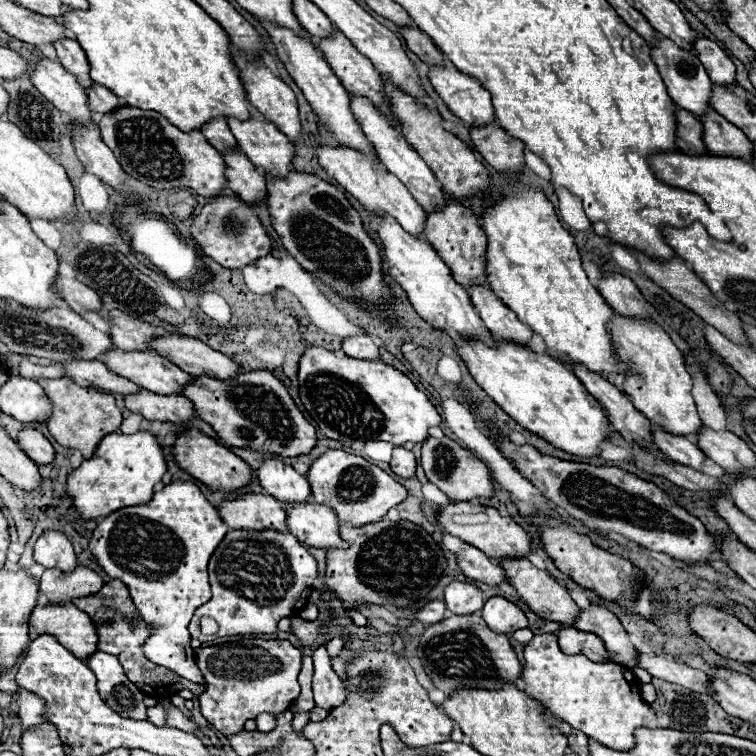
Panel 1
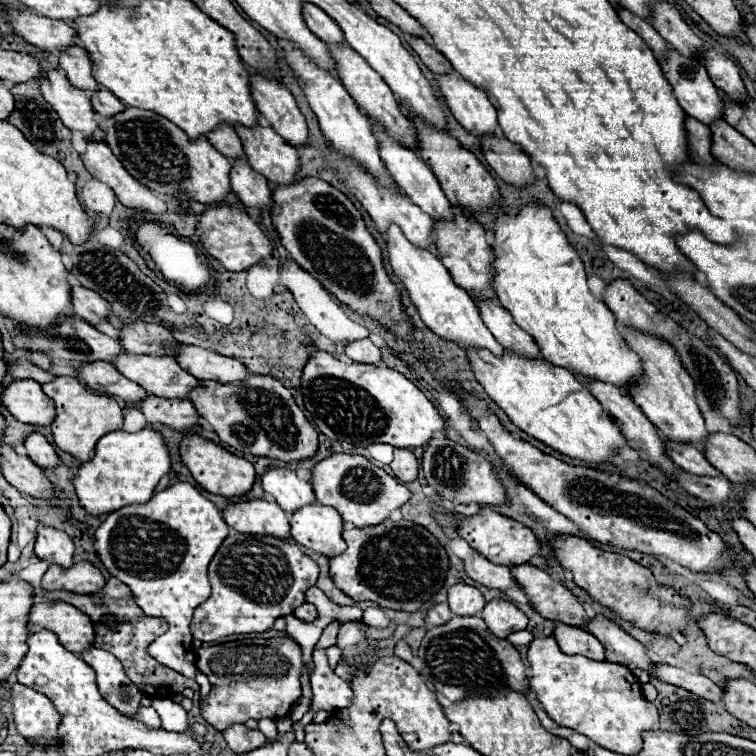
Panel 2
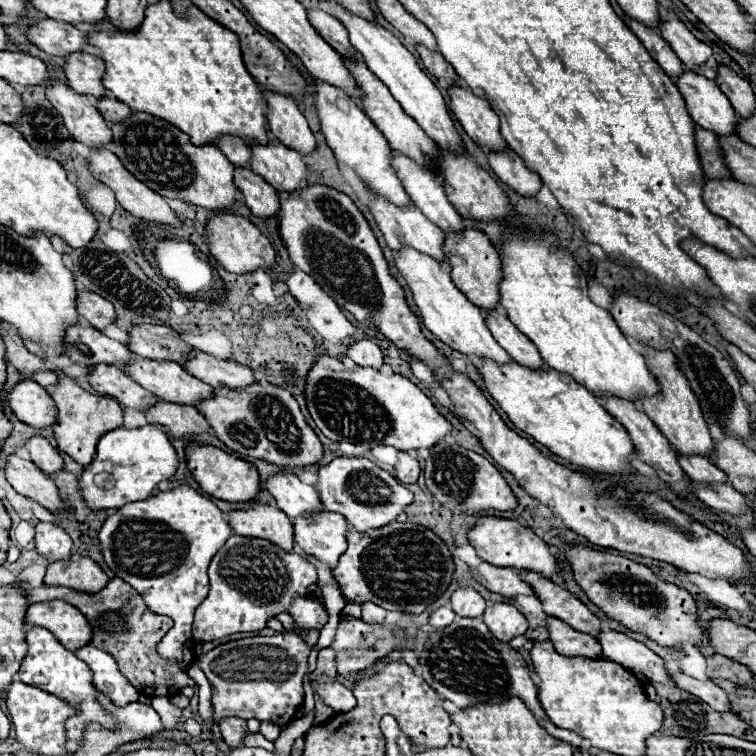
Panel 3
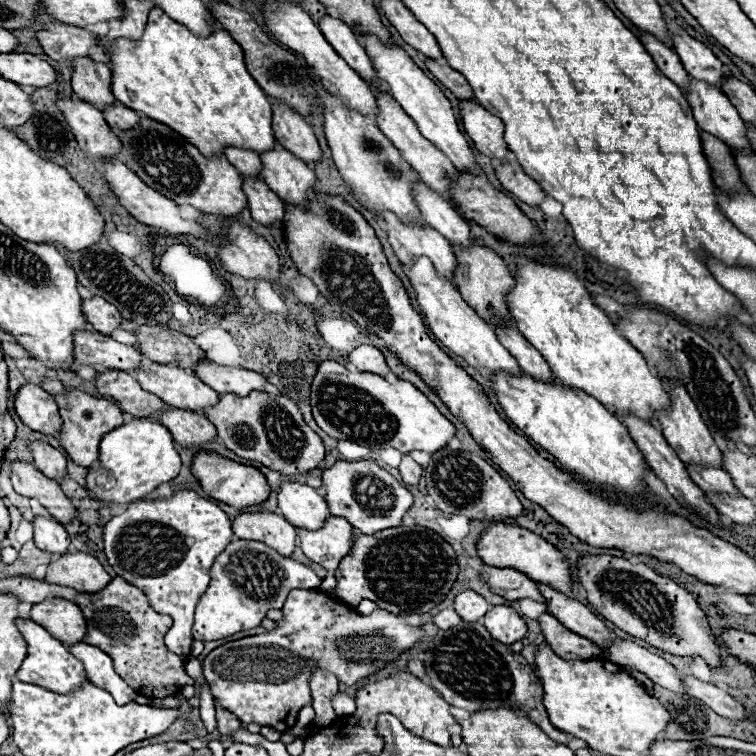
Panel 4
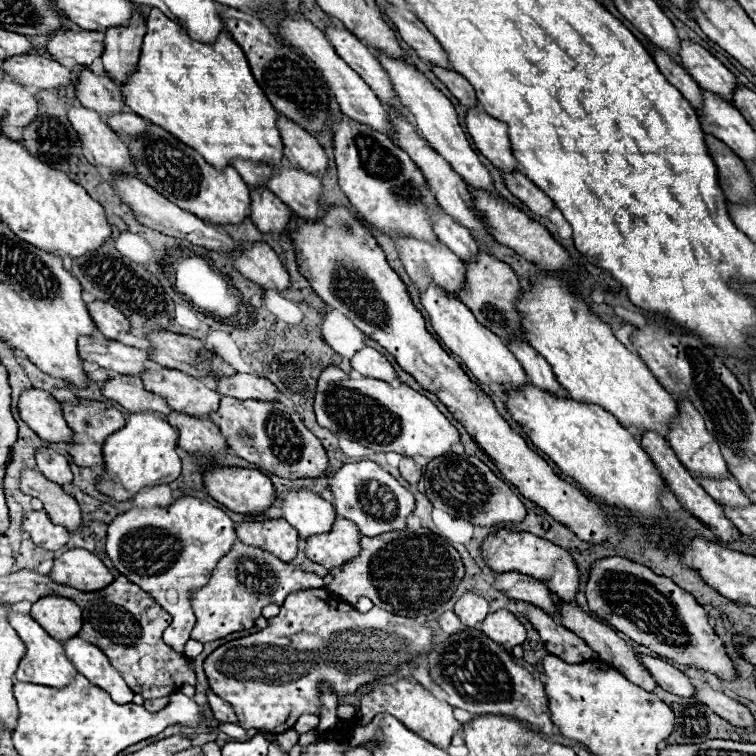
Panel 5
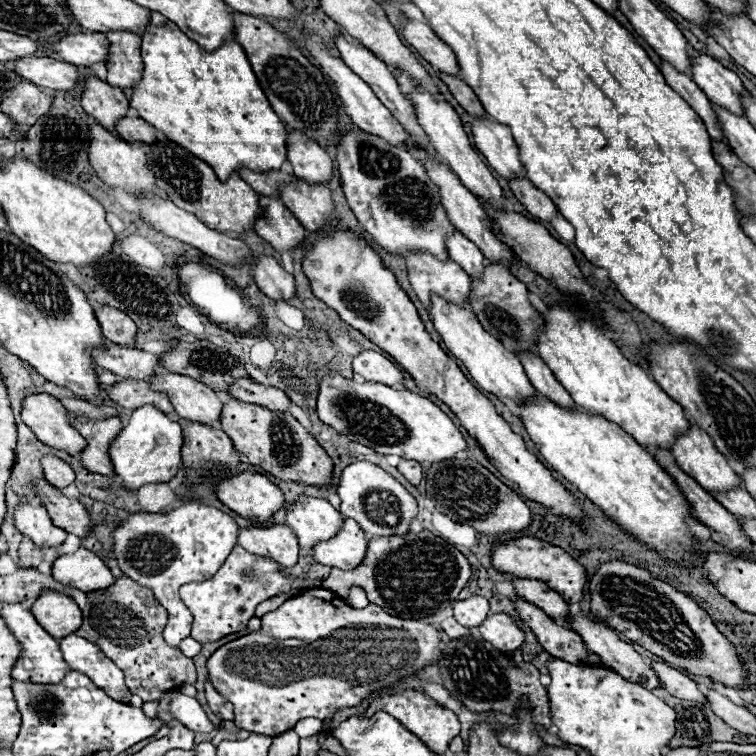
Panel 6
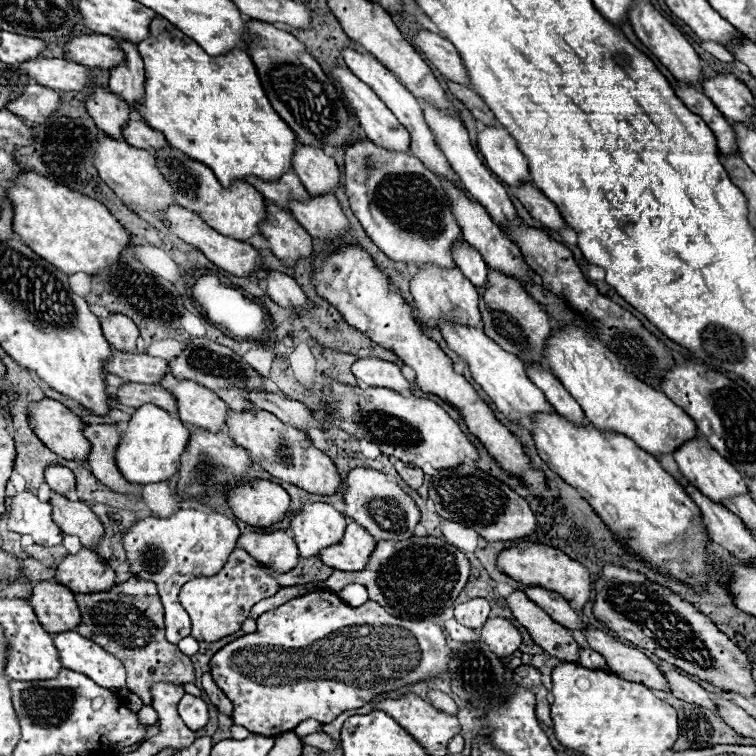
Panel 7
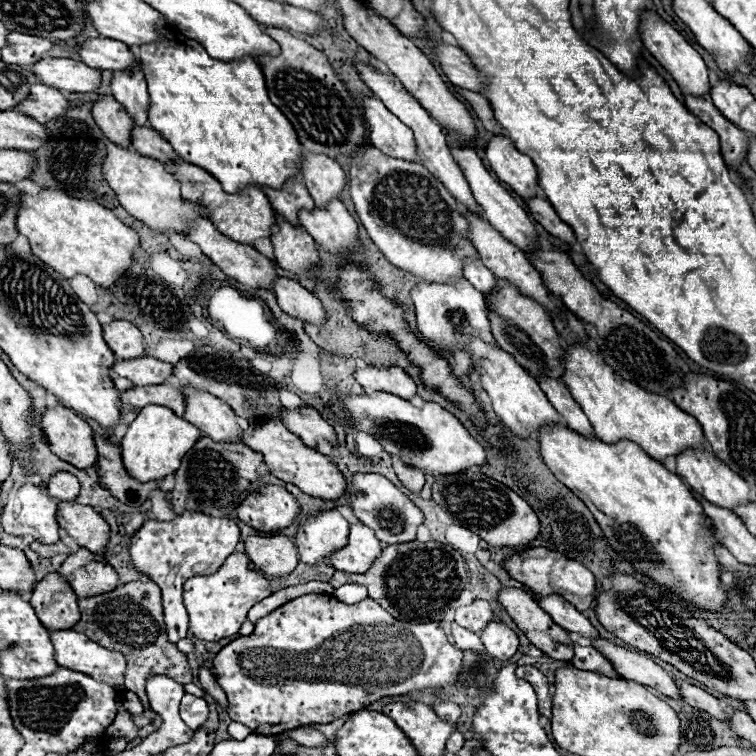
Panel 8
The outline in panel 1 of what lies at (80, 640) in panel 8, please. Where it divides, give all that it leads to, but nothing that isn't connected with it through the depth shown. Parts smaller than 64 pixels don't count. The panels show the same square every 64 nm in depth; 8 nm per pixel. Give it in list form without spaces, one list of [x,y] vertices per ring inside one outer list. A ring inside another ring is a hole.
[[[96,652],[88,658],[86,664],[96,674],[100,698],[108,704],[108,708],[132,720],[146,720],[144,694],[126,678],[116,656]]]

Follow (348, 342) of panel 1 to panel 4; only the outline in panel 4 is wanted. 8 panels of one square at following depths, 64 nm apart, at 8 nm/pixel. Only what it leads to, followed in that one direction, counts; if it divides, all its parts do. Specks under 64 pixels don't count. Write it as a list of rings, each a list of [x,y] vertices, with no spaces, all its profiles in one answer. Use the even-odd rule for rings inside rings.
[[[360,344],[360,348],[354,348],[352,354],[348,354],[348,358],[350,358],[350,362],[354,362],[358,366],[358,370],[374,372],[380,376],[386,376],[386,372],[388,372],[382,352],[370,344]]]

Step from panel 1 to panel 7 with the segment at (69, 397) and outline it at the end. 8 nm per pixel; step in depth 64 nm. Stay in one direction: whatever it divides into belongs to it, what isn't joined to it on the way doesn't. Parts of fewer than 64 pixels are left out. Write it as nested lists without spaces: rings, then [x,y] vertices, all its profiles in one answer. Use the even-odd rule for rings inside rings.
[[[86,424],[84,436],[92,446],[92,450],[88,454],[90,472],[100,482],[104,482],[110,490],[140,496],[142,486],[132,484],[126,478],[122,478],[122,474],[120,474],[120,470],[116,466],[116,460],[114,460],[116,446],[120,442],[118,426],[116,424]]]

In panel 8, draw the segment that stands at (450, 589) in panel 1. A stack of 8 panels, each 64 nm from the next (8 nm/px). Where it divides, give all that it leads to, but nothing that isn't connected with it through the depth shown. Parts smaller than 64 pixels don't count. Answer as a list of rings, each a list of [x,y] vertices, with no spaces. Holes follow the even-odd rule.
[[[474,600],[468,606],[456,608],[454,622],[460,624],[460,626],[464,626],[464,628],[470,628],[472,632],[480,632],[480,630],[486,628],[486,624],[490,622],[490,618],[492,618],[490,604],[486,600]]]

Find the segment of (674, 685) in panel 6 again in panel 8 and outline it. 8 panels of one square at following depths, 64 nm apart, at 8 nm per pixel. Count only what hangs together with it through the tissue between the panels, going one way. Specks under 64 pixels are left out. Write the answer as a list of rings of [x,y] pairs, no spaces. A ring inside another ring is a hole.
[[[676,680],[676,686],[680,688],[680,694],[682,694],[682,700],[698,710],[704,710],[704,712],[710,712],[712,716],[716,716],[718,720],[728,720],[728,712],[726,708],[722,708],[722,704],[718,702],[718,698],[706,694],[702,688],[698,686],[692,686],[688,684],[686,680]]]

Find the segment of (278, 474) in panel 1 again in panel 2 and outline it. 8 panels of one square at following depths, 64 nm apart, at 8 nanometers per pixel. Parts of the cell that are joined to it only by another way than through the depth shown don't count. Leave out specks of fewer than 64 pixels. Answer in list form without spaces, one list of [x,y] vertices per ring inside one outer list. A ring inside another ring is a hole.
[[[268,466],[262,474],[262,488],[276,498],[286,514],[294,514],[298,508],[314,504],[316,500],[312,484],[300,480],[290,468]]]

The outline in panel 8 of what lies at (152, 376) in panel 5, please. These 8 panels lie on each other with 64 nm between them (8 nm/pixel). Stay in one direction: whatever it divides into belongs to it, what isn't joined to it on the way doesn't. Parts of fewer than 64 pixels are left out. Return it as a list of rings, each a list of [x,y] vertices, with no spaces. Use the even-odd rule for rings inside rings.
[[[180,386],[180,390],[184,392],[186,400],[186,412],[182,416],[184,420],[196,424],[196,428],[216,442],[240,442],[242,428],[238,424],[238,416],[224,400],[192,386]]]

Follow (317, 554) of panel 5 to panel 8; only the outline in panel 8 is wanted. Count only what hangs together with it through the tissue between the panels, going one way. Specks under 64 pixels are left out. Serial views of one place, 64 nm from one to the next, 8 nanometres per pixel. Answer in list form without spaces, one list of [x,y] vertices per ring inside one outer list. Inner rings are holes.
[[[354,524],[350,526],[348,544],[340,548],[340,552],[332,552],[326,564],[334,566],[340,572],[364,574],[380,552],[382,552],[382,542],[376,540],[374,532],[364,524]]]

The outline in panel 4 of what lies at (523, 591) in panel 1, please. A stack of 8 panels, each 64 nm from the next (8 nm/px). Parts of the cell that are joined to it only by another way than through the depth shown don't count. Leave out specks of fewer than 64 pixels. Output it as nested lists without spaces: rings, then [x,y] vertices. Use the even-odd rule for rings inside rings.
[[[540,584],[540,592],[546,600],[546,608],[548,614],[556,616],[566,628],[570,628],[572,632],[594,640],[596,646],[600,646],[602,650],[606,650],[608,644],[612,644],[612,640],[616,638],[604,624],[600,618],[596,618],[596,614],[590,612],[588,606],[584,606],[582,602],[568,598],[566,594],[554,590],[548,584]]]

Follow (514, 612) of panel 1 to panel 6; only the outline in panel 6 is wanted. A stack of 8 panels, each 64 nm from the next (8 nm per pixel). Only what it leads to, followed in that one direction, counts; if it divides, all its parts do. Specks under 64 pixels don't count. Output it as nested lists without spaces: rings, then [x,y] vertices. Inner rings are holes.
[[[508,614],[488,616],[480,624],[480,634],[488,642],[492,642],[494,648],[498,648],[500,652],[506,652],[506,654],[514,652],[524,642],[524,632],[516,626],[512,616],[508,616]]]

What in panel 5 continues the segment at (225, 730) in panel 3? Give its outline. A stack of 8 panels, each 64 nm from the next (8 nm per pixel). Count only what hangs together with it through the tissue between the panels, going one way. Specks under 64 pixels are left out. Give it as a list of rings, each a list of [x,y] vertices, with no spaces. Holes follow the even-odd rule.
[[[214,692],[208,694],[208,702],[210,702],[210,708],[212,708],[212,712],[214,712],[214,718],[216,718],[220,724],[226,724],[226,722],[236,724],[236,722],[238,722],[234,710],[232,710],[222,698],[218,698]]]

